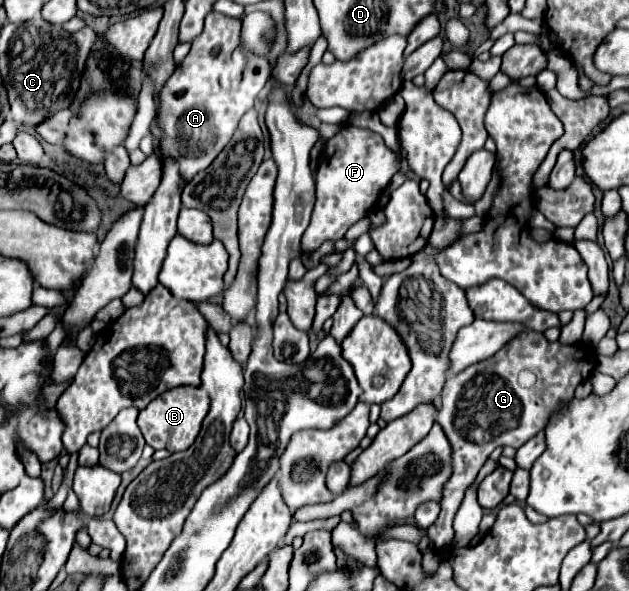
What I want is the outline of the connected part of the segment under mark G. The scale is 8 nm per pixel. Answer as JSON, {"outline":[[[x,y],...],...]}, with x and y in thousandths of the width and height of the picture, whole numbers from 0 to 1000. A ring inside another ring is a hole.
{"outline":[[[831,557],[784,604],[762,611],[758,618],[746,618],[746,624],[736,624],[723,638],[711,641],[701,665],[704,685],[698,692],[695,716],[717,753],[720,800],[704,821],[701,868],[679,895],[695,936],[707,936],[717,926],[723,905],[720,875],[739,841],[742,824],[755,814],[777,766],[800,753],[825,760],[835,746],[860,729],[866,706],[873,706],[873,699],[879,699],[892,679],[911,675],[914,655],[946,624],[949,607],[946,597],[936,594],[946,591],[933,580],[876,580],[863,563]]]}

